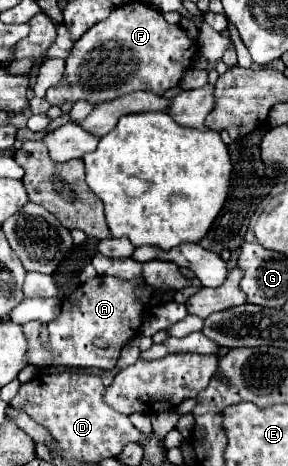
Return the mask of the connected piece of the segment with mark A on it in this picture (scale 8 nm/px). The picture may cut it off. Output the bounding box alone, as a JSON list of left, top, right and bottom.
[24,276,144,370]

